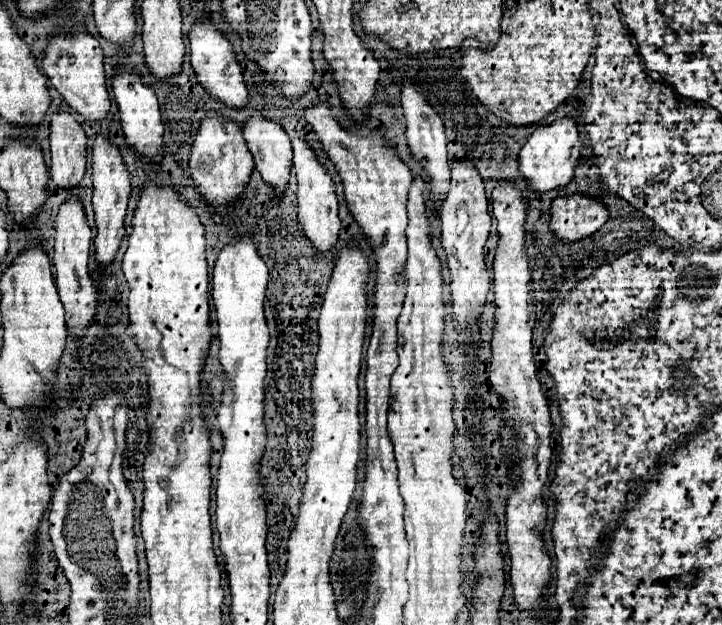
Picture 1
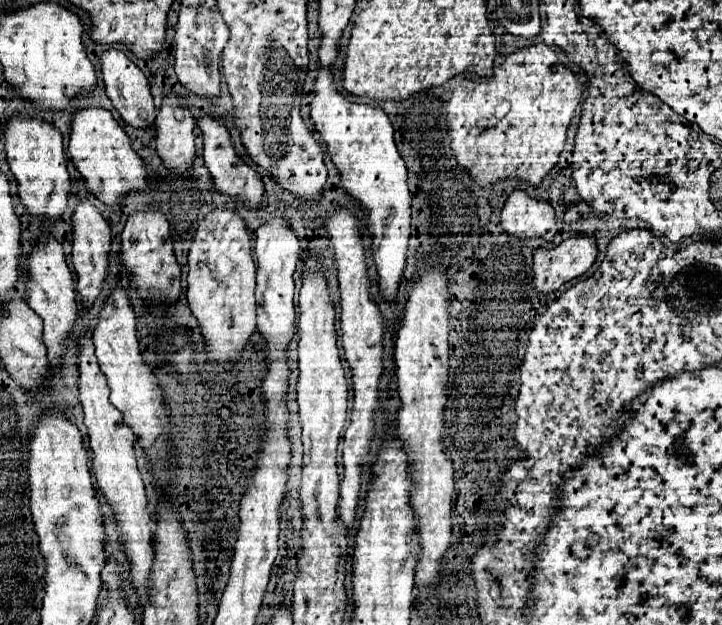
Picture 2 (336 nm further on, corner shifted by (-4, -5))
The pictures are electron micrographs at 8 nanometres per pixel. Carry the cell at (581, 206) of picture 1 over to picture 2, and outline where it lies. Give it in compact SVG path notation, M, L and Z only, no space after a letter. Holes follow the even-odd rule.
M574 235L560 245L534 251L534 287L540 293L552 293L566 281L584 275L596 261L596 237Z

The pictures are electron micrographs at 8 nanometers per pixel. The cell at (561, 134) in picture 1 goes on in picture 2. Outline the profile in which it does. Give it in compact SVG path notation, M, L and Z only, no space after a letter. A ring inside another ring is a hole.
M514 189L502 207L502 229L514 237L542 237L552 241L556 235L556 213L550 201L530 197Z

